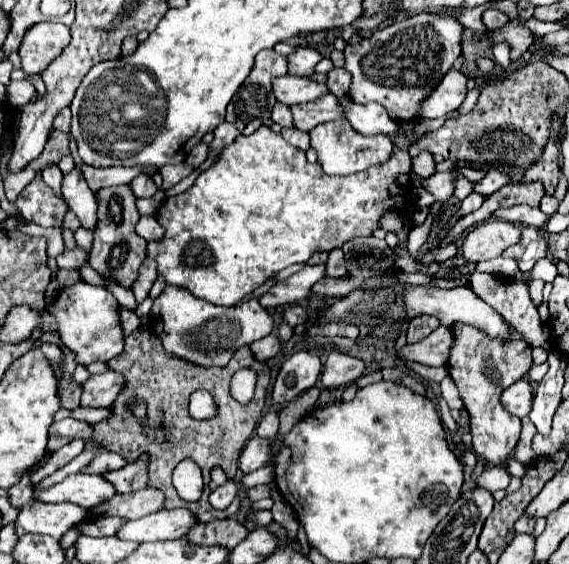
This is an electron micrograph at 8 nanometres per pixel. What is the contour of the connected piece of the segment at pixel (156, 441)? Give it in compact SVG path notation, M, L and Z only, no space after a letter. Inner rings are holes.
M135 330L125 338L125 352L113 360L107 362L109 370L121 372L125 376L125 388L121 388L117 400L113 402L111 408L111 416L93 424L93 436L89 440L93 440L97 446L105 448L105 450L113 450L117 454L123 454L127 462L137 460L141 454L149 456L149 480L147 486L149 488L159 488L165 494L165 508L183 508L189 506L189 510L193 512L197 522L211 522L215 518L225 518L225 512L213 510L209 506L209 482L211 482L211 470L215 466L219 466L229 478L235 478L237 474L237 460L239 454L245 446L245 442L251 438L251 434L257 428L257 422L261 418L263 406L265 406L265 394L269 388L269 380L271 380L271 370L267 364L257 362L249 350L249 346L241 348L239 352L235 352L235 356L231 358L231 362L225 368L203 368L203 366L195 366L189 364L177 356L169 356L163 346L161 340L149 332L149 330ZM239 368L251 368L257 372L259 380L257 380L257 388L255 388L255 396L249 404L241 406L237 400L231 398L229 394L229 382L231 376L239 370ZM195 390L207 390L215 404L217 404L217 414L209 420L195 420L189 416L189 396ZM131 396L137 396L141 400L147 402L147 418L133 418L131 414L127 414L127 400L131 400ZM183 458L191 458L201 466L203 478L205 478L205 490L203 496L197 500L197 504L185 504L173 484L171 484L171 472L173 468L183 460Z

